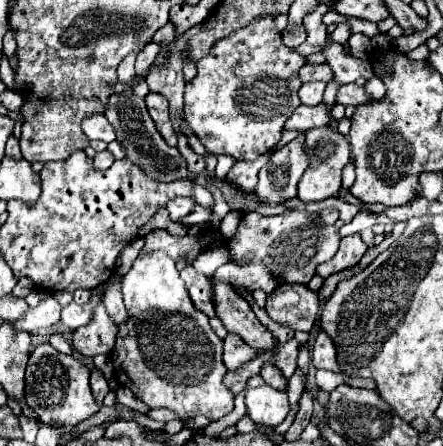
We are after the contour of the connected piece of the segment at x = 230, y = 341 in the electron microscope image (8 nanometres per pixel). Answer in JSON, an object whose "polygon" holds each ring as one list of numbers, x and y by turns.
{"polygon":[[228,335,224,339,224,365,234,371,238,367,242,367,244,363,252,361,258,353,248,345,244,343,238,335]]}

